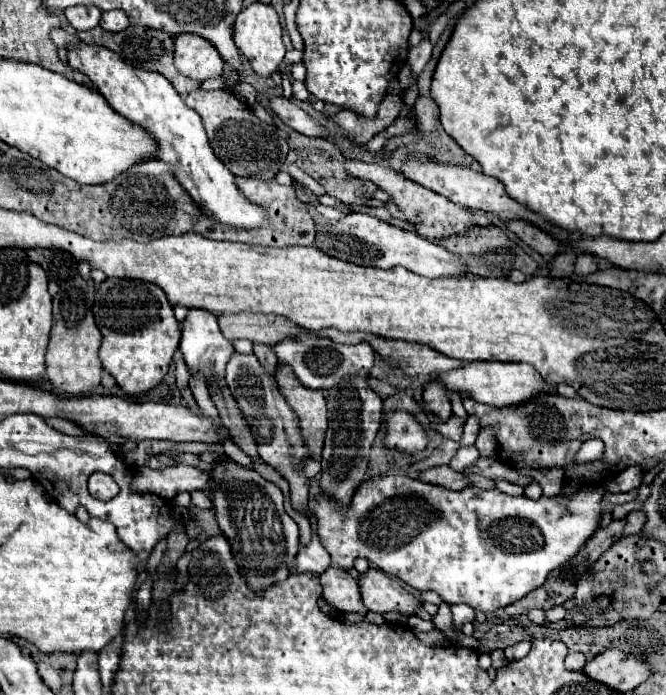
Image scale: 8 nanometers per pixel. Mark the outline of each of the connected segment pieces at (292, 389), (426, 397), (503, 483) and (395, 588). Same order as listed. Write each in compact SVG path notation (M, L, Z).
M287 363L277 365L275 379L277 379L279 389L285 395L287 403L299 417L301 435L303 435L311 455L315 459L319 459L321 449L323 449L325 431L327 431L327 407L325 407L323 391L313 391L313 389L303 387Z
M429 381L429 385L425 385L423 389L423 401L443 421L451 417L451 401L447 395L449 391L445 391L445 385L441 385L439 381Z
M497 479L495 481L495 487L507 495L523 495L523 487L517 485L517 483L511 483L507 479Z
M369 568L360 576L358 583L361 601L369 611L399 611L403 615L413 615L419 607L419 601L409 591L405 591L399 581L387 577L378 569Z

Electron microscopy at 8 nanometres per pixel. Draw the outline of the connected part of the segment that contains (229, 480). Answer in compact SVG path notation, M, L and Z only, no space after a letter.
M223 461L213 467L213 479L219 483L211 491L217 523L231 543L235 561L239 563L251 589L267 589L273 583L285 581L299 547L297 523L283 507L283 493L277 485L265 481L255 469Z

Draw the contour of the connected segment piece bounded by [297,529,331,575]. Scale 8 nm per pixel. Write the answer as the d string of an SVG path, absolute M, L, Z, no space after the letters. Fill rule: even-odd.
M313 529L311 543L305 547L303 553L297 555L297 571L311 571L315 575L321 575L329 565L331 565L331 557L325 551L325 547L321 547L321 543L317 541Z

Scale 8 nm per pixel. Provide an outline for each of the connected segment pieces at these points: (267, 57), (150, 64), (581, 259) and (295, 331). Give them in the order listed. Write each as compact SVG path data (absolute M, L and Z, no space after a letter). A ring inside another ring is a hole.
M261 1L247 5L237 15L233 37L235 37L235 45L243 51L243 55L249 59L251 67L255 69L255 73L261 77L269 77L281 65L285 57L285 45L281 41L281 25L279 25L279 17L273 5L267 5Z
M99 25L89 29L89 31L77 31L77 37L83 41L83 43L89 43L89 45L103 45L111 51L115 51L117 55L121 55L127 63L135 65L135 67L143 67L143 69L149 69L149 71L159 71L161 75L165 75L173 87L177 89L179 95L187 95L195 89L199 89L199 83L181 75L175 65L173 65L173 37L163 33L163 31L153 31L153 29L147 29L147 27L135 27L135 25L129 25L129 29L121 31L121 33L109 33L109 31L103 31Z
M581 253L575 263L575 273L587 275L587 273L595 273L595 271L597 271L597 259L589 253Z
M263 313L221 315L219 327L221 327L221 333L229 341L249 339L253 343L265 343L265 345L275 345L275 343L295 337L303 331L303 327L295 325L287 317L263 315Z

